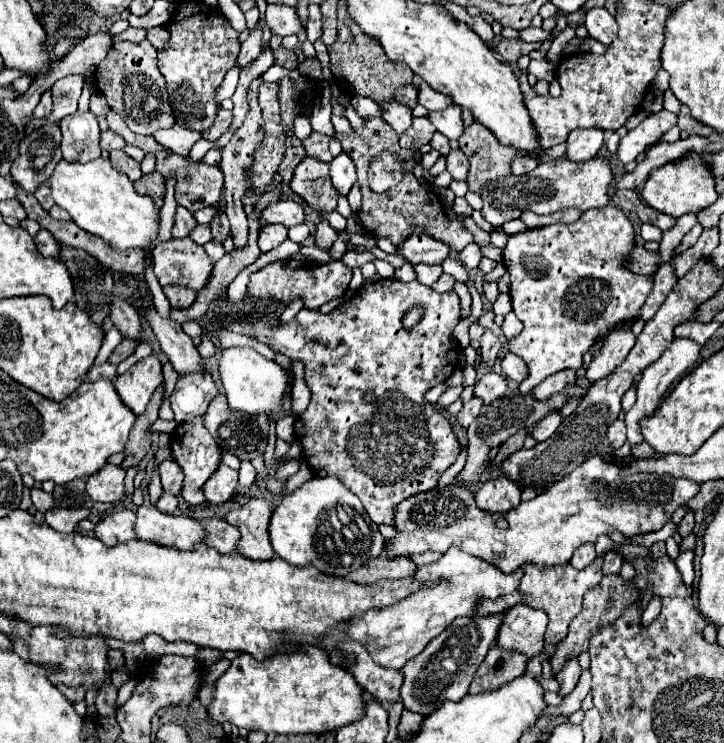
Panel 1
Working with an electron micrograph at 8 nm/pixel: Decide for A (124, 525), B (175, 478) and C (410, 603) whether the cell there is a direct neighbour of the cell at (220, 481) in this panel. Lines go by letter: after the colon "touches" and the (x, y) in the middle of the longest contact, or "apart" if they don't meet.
A: apart
B: apart
C: apart

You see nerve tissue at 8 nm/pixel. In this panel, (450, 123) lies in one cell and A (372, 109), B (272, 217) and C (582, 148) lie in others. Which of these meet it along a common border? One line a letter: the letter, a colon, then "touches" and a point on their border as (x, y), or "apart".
A: apart
B: apart
C: apart

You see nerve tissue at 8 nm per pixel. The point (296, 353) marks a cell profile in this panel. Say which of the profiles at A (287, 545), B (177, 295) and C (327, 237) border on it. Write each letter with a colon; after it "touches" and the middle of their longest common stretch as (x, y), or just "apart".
A: touches (350, 491)
B: apart
C: apart

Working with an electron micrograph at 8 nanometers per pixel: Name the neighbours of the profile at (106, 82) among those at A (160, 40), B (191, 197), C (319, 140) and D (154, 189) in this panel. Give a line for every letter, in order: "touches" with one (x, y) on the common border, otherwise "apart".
A: touches (151, 44)
B: touches (127, 125)
C: apart
D: apart

